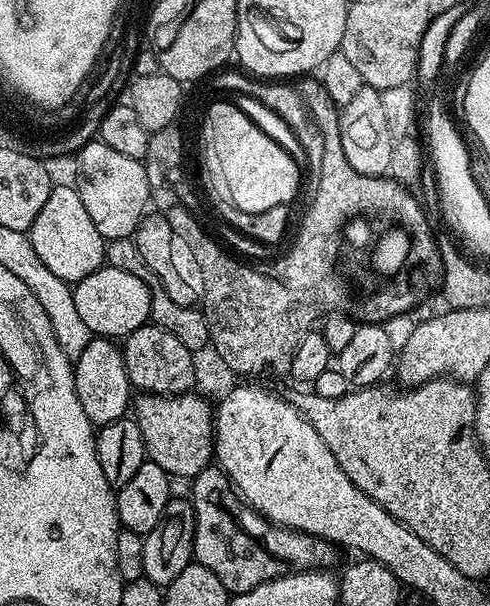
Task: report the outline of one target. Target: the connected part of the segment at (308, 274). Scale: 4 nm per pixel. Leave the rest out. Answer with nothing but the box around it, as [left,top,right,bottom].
[273,126,435,313]

